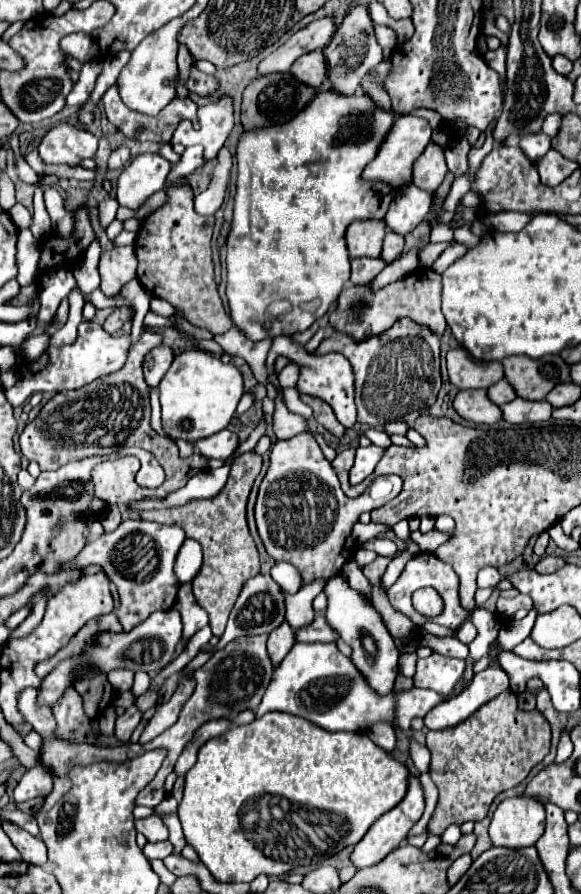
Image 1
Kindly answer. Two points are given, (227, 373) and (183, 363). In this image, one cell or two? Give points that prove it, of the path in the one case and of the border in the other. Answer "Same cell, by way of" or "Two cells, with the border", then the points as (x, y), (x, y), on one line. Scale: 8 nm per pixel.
Same cell, by way of (184, 362)

